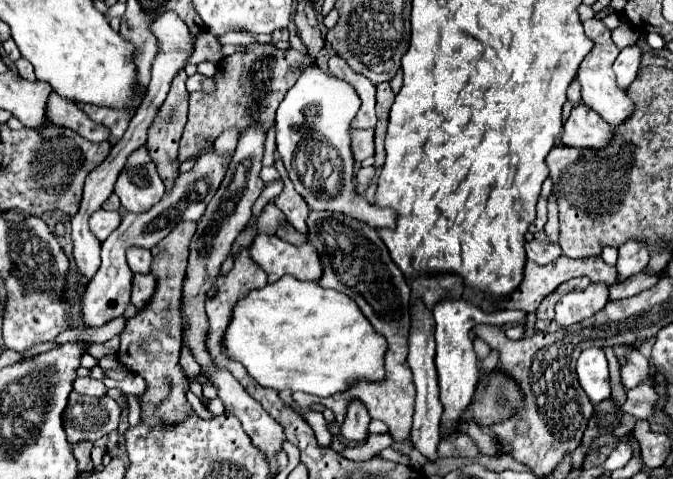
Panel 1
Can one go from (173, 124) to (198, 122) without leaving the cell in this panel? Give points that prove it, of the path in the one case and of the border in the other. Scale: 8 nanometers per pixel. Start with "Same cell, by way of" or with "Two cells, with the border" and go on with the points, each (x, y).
Two cells, with the border (178, 165), (176, 164), (176, 156), (178, 155), (179, 143), (182, 137), (183, 129), (187, 124), (188, 102), (190, 92)

